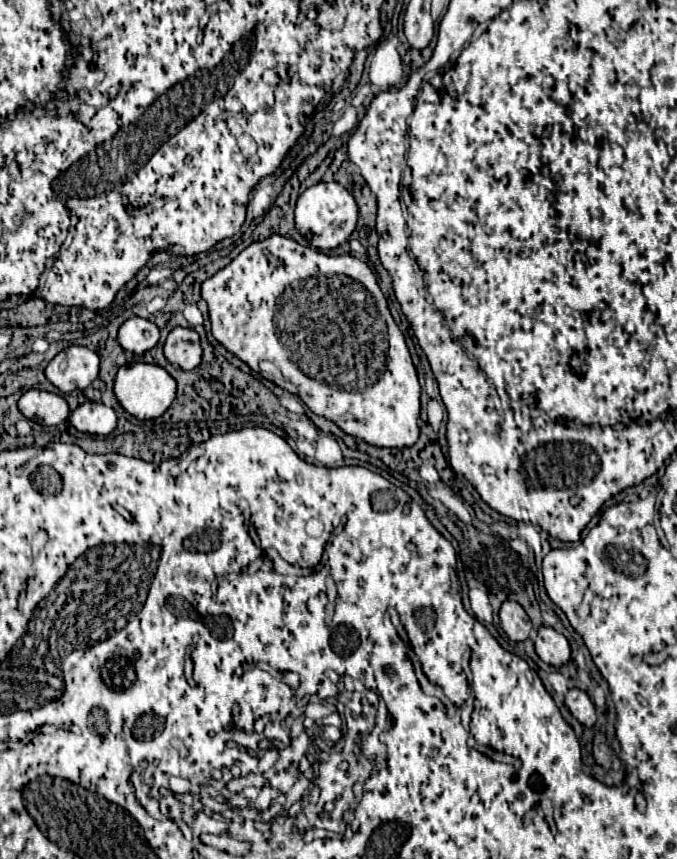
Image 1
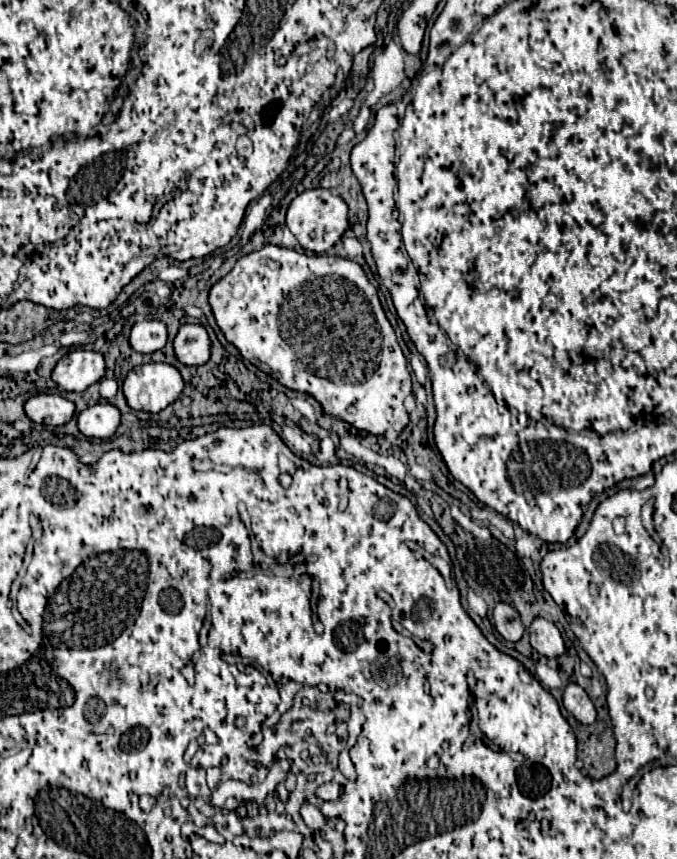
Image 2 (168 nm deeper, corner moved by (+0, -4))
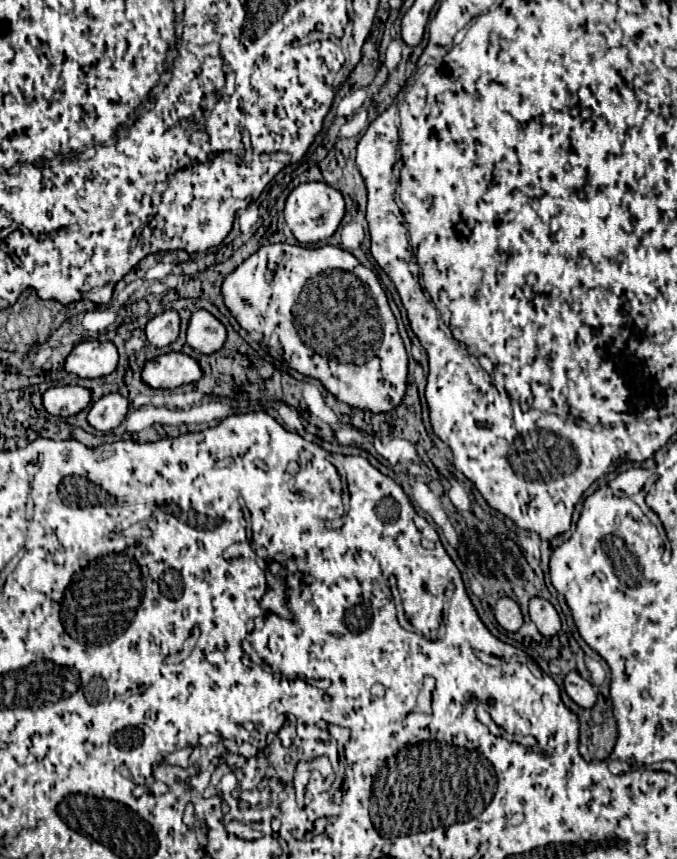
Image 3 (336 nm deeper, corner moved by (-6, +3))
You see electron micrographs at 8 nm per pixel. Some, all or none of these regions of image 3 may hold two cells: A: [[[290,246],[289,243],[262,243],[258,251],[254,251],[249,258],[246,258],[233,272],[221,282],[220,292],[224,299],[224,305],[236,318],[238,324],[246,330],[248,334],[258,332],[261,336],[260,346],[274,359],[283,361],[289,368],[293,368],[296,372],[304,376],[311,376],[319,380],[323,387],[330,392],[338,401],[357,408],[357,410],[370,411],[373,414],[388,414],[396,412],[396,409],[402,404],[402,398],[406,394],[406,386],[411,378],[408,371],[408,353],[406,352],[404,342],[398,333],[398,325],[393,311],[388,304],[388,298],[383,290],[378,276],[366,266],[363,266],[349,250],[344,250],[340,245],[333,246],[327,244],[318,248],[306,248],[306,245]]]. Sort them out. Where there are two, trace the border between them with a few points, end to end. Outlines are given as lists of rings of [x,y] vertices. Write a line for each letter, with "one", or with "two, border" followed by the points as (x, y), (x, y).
A: one

